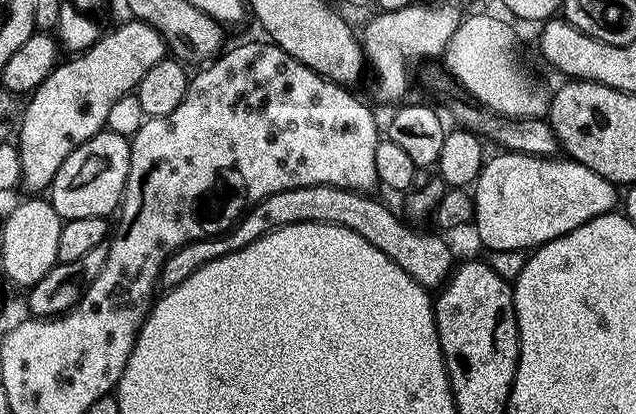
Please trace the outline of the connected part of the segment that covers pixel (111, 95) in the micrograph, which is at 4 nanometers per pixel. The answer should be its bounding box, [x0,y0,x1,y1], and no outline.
[18,22,161,193]

